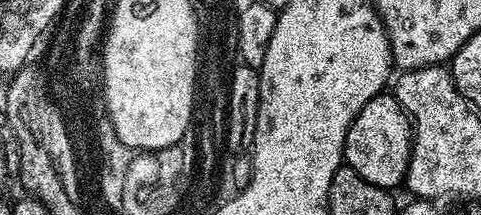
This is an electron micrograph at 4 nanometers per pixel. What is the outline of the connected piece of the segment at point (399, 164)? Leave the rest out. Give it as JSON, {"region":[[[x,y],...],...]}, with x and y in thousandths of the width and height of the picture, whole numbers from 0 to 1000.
{"region":[[[796,433],[773,451],[757,507],[732,563],[723,600],[719,684],[711,702],[717,772],[730,777],[757,842],[805,879],[838,865],[844,791],[852,763],[857,577],[842,507],[830,488],[817,437]]]}

